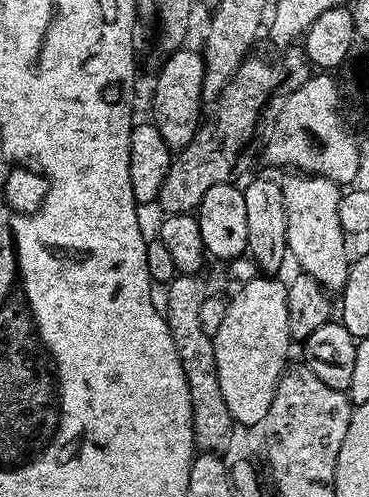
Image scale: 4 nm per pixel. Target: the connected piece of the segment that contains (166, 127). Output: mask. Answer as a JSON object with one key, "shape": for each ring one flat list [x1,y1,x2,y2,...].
{"shape":[[190,48,174,50,161,66,157,74,157,87,153,90,153,115,151,121,159,128,159,136,167,140,170,151,183,150,197,135,197,128,203,121,203,72,205,60,200,53,197,54]]}

